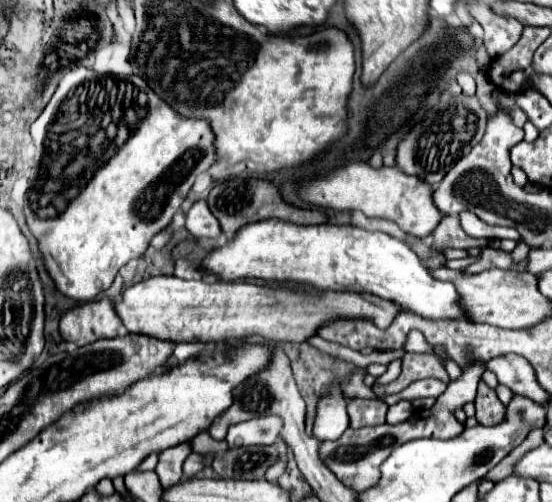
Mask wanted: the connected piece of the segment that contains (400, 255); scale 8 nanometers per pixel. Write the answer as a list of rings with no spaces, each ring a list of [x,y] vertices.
[[[276,218],[254,222],[244,226],[234,240],[222,242],[212,250],[202,266],[226,280],[254,276],[304,282],[318,290],[368,292],[396,302],[404,310],[428,320],[470,320],[458,302],[456,286],[434,278],[430,268],[406,246],[406,242],[384,232],[368,232],[356,226],[296,226]]]

